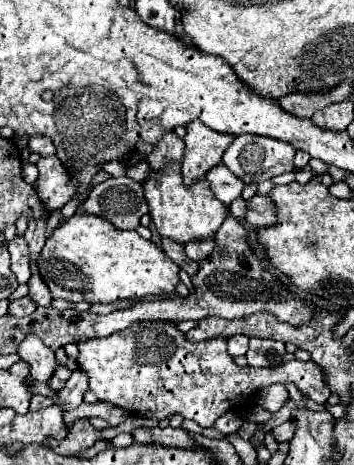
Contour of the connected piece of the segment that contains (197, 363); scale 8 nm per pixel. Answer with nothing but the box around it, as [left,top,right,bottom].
[77,321,331,427]

